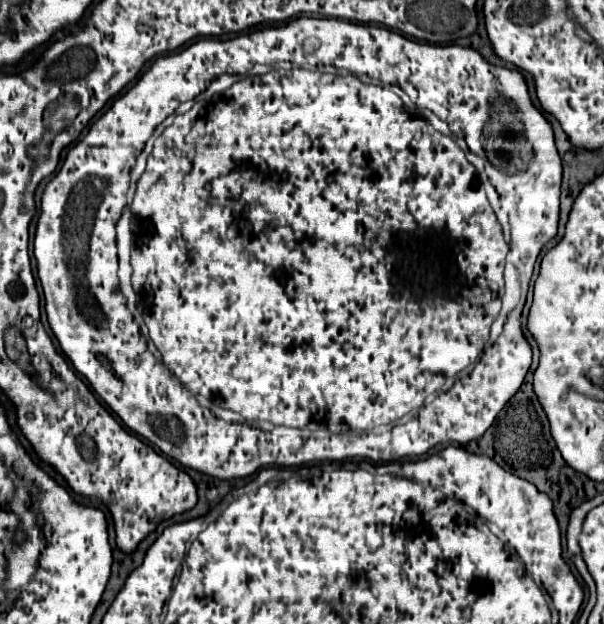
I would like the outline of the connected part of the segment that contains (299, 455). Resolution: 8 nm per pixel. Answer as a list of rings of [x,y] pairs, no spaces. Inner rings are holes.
[[[298,17],[298,18],[296,18],[296,21],[292,21],[292,23],[288,23],[288,25],[280,25],[280,27],[265,27],[265,28],[262,28],[262,29],[258,29],[258,30],[255,30],[255,31],[254,31],[254,32],[252,32],[252,33],[248,33],[248,35],[242,35],[242,34],[240,34],[240,35],[238,35],[238,36],[237,36],[237,37],[234,37],[234,39],[228,39],[228,40],[226,40],[226,41],[219,41],[219,40],[218,40],[218,39],[213,39],[213,38],[212,38],[212,39],[209,39],[209,38],[207,38],[207,37],[204,37],[204,38],[200,38],[200,39],[198,39],[198,40],[196,40],[196,42],[193,42],[193,43],[192,43],[192,44],[191,44],[191,45],[190,45],[190,46],[189,46],[189,47],[186,47],[186,48],[185,48],[185,49],[182,49],[182,51],[180,51],[180,53],[174,53],[174,55],[162,55],[162,57],[158,57],[158,59],[156,59],[156,61],[154,61],[154,63],[152,63],[152,67],[150,67],[150,69],[148,69],[148,71],[146,71],[146,73],[144,73],[144,75],[142,75],[142,77],[140,77],[140,79],[138,79],[138,83],[136,83],[136,85],[134,85],[134,87],[132,87],[132,89],[130,89],[130,91],[126,91],[126,93],[124,93],[124,95],[122,95],[122,97],[118,97],[118,99],[116,99],[116,101],[114,101],[114,103],[112,103],[112,105],[110,105],[110,109],[108,109],[108,111],[106,111],[106,113],[104,113],[104,115],[102,115],[102,117],[100,117],[100,119],[98,119],[98,121],[96,121],[96,123],[94,123],[94,125],[92,125],[92,127],[90,127],[90,131],[88,131],[88,133],[86,133],[86,135],[84,135],[84,137],[82,137],[82,139],[80,139],[80,141],[78,141],[78,143],[76,143],[76,145],[74,145],[74,147],[72,147],[72,149],[70,149],[70,151],[68,151],[68,155],[66,155],[66,161],[64,161],[64,165],[62,165],[62,167],[60,167],[60,171],[58,171],[58,173],[56,173],[56,175],[54,175],[54,179],[50,179],[50,183],[48,183],[48,185],[46,185],[46,189],[44,189],[44,195],[42,195],[42,213],[40,213],[40,219],[38,219],[38,225],[36,225],[36,237],[34,237],[34,257],[36,257],[36,269],[38,269],[38,277],[40,277],[40,283],[42,283],[42,291],[44,291],[44,301],[46,301],[46,305],[44,305],[44,307],[46,307],[46,313],[48,313],[48,323],[50,323],[50,329],[52,329],[52,333],[54,333],[54,335],[56,335],[56,339],[58,339],[58,343],[60,343],[60,349],[62,349],[62,352],[63,352],[63,354],[64,354],[64,356],[66,356],[66,357],[67,357],[67,359],[68,359],[68,360],[69,360],[69,361],[70,361],[70,363],[71,363],[71,364],[72,364],[72,366],[73,366],[73,368],[74,368],[74,370],[75,370],[75,371],[76,371],[76,372],[77,372],[77,373],[82,373],[82,375],[83,375],[83,376],[84,376],[84,377],[86,377],[86,379],[88,379],[88,383],[90,383],[90,385],[92,385],[92,389],[94,389],[94,391],[96,391],[96,393],[98,393],[98,395],[100,395],[100,397],[102,397],[102,399],[104,399],[104,401],[106,401],[106,405],[108,405],[108,407],[110,407],[110,409],[112,409],[112,411],[114,411],[114,413],[116,413],[116,415],[118,415],[118,417],[120,417],[120,419],[122,419],[122,423],[124,423],[124,425],[126,425],[126,427],[128,427],[128,429],[130,429],[130,431],[134,431],[134,433],[138,433],[138,435],[140,435],[140,437],[144,437],[144,439],[148,439],[148,441],[150,441],[150,443],[152,443],[152,445],[156,445],[156,447],[158,447],[158,449],[160,449],[160,451],[162,451],[162,453],[164,453],[164,455],[168,455],[168,457],[172,457],[172,459],[176,459],[176,461],[178,461],[178,463],[182,463],[182,465],[184,465],[184,467],[190,467],[190,469],[196,469],[196,471],[200,471],[200,473],[206,473],[206,475],[212,475],[212,477],[218,477],[218,479],[238,479],[238,477],[248,477],[248,475],[252,475],[252,473],[256,473],[256,471],[258,471],[258,469],[262,469],[262,467],[294,467],[294,465],[305,465],[305,464],[310,464],[310,463],[316,463],[316,462],[324,462],[324,461],[343,461],[343,460],[346,460],[346,459],[348,459],[348,457],[366,457],[366,459],[372,459],[372,461],[384,461],[384,463],[388,463],[388,461],[398,461],[398,459],[402,459],[402,457],[420,457],[420,455],[424,455],[424,453],[426,453],[426,451],[430,451],[430,449],[432,449],[432,447],[434,447],[434,445],[437,445],[437,444],[439,444],[439,443],[454,443],[454,444],[456,444],[456,443],[458,443],[458,444],[459,444],[459,445],[466,445],[466,444],[467,444],[467,443],[468,443],[468,441],[472,441],[472,439],[478,439],[478,437],[482,437],[482,435],[484,435],[484,433],[486,433],[486,429],[488,429],[488,427],[490,427],[490,425],[492,425],[492,423],[494,423],[494,419],[496,419],[496,415],[498,415],[498,413],[500,413],[500,409],[502,409],[502,407],[504,407],[504,405],[506,405],[506,403],[508,403],[508,399],[510,399],[510,397],[512,397],[512,395],[514,395],[514,393],[516,393],[516,391],[518,391],[518,387],[520,387],[520,385],[522,385],[522,383],[524,383],[524,375],[526,375],[526,373],[528,373],[528,369],[530,369],[530,361],[532,361],[532,347],[530,347],[530,343],[528,343],[528,339],[526,339],[526,337],[524,337],[524,333],[522,333],[522,325],[520,325],[520,317],[522,317],[522,309],[524,309],[524,303],[526,303],[526,298],[527,298],[527,293],[528,293],[528,289],[529,289],[529,283],[530,283],[530,280],[531,280],[531,277],[532,277],[532,274],[533,274],[533,271],[534,271],[534,263],[536,263],[536,259],[538,259],[538,255],[540,255],[540,251],[542,251],[542,247],[544,247],[544,245],[546,245],[546,243],[548,243],[548,241],[550,241],[550,239],[552,239],[552,237],[556,237],[556,231],[558,231],[558,215],[560,215],[560,207],[558,207],[558,205],[560,205],[560,203],[558,203],[558,199],[560,199],[560,179],[562,179],[562,161],[560,161],[560,155],[558,155],[558,151],[556,151],[556,145],[554,145],[554,133],[552,133],[552,127],[550,127],[550,123],[548,123],[548,121],[546,121],[546,117],[544,117],[544,115],[542,115],[542,113],[540,113],[540,111],[538,111],[538,109],[536,109],[536,107],[534,107],[534,105],[532,105],[532,101],[530,101],[530,95],[528,95],[528,85],[526,85],[526,81],[524,81],[524,77],[522,77],[522,73],[520,73],[520,71],[518,71],[518,69],[506,69],[506,67],[494,67],[494,65],[490,65],[490,63],[486,63],[486,61],[484,61],[484,59],[482,59],[482,55],[480,55],[480,53],[478,53],[478,51],[476,51],[476,49],[470,49],[470,47],[460,47],[460,45],[446,45],[446,47],[442,47],[442,45],[430,45],[430,43],[424,43],[424,41],[416,41],[416,39],[408,39],[408,37],[404,37],[404,35],[400,35],[400,33],[396,33],[396,31],[390,31],[390,29],[386,29],[386,27],[374,27],[374,25],[362,25],[362,23],[350,23],[350,21],[346,21],[346,20],[344,20],[344,21],[343,21],[343,20],[341,20],[341,19],[336,19],[336,18],[318,18],[318,17],[300,17],[300,18],[299,18],[299,17]],[[200,93],[202,93],[202,95],[203,95],[203,97],[204,97],[204,98],[205,98],[205,99],[206,99],[206,100],[207,100],[207,101],[196,101],[196,103],[194,103],[194,107],[192,107],[192,109],[190,109],[190,111],[186,111],[186,113],[184,113],[184,115],[175,115],[175,114],[173,114],[173,115],[172,115],[172,113],[174,113],[174,111],[176,111],[176,109],[178,109],[178,107],[180,107],[180,105],[182,105],[182,103],[184,103],[184,101],[190,101],[190,99],[196,99],[196,97],[198,97],[198,95],[200,95]],[[496,97],[502,97],[502,99],[504,99],[504,101],[508,101],[508,103],[510,103],[510,107],[512,107],[512,109],[514,109],[514,111],[518,111],[518,113],[520,113],[520,121],[522,121],[522,125],[524,125],[524,135],[526,135],[526,139],[528,139],[528,141],[530,141],[530,143],[532,143],[532,147],[534,147],[534,159],[532,159],[532,151],[528,151],[528,145],[526,145],[526,141],[524,141],[524,139],[522,139],[522,141],[518,141],[518,137],[520,137],[520,121],[518,121],[518,119],[516,119],[516,115],[514,115],[514,113],[512,113],[512,111],[510,111],[510,109],[508,109],[508,107],[506,107],[506,105],[500,105],[500,107],[498,107],[498,109],[496,109],[496,111],[494,111],[494,113],[492,113],[492,117],[490,117],[490,107],[492,107],[492,103],[494,103],[494,99],[496,99]],[[411,99],[412,99],[412,101],[414,101],[414,103],[416,103],[416,105],[418,105],[418,107],[422,107],[422,109],[430,109],[430,111],[434,111],[434,113],[436,113],[436,115],[438,115],[438,117],[440,117],[440,119],[442,119],[442,121],[446,121],[446,123],[448,123],[448,127],[450,127],[450,131],[452,131],[452,133],[454,133],[454,135],[458,135],[458,137],[480,137],[480,133],[482,133],[482,127],[484,127],[484,125],[486,125],[486,127],[484,127],[484,135],[482,135],[482,139],[484,139],[484,151],[486,151],[486,157],[488,157],[488,161],[490,161],[490,163],[492,163],[492,165],[494,165],[494,167],[496,167],[496,171],[494,171],[494,169],[490,169],[490,171],[488,171],[488,173],[490,173],[490,183],[492,183],[492,185],[494,185],[494,187],[493,187],[493,186],[492,186],[492,185],[491,185],[491,184],[490,184],[490,183],[489,183],[489,181],[488,181],[488,180],[487,180],[487,179],[486,179],[486,178],[483,178],[483,181],[482,181],[482,183],[476,183],[476,181],[478,181],[478,177],[476,177],[476,169],[474,169],[474,167],[472,167],[472,165],[470,165],[470,163],[468,163],[468,161],[466,161],[466,157],[464,157],[464,153],[462,153],[462,151],[460,151],[460,149],[458,149],[458,145],[456,145],[456,143],[454,143],[454,141],[452,141],[452,139],[450,139],[450,137],[446,137],[446,135],[440,135],[440,133],[438,133],[438,131],[436,131],[436,129],[434,129],[434,127],[432,127],[432,125],[430,125],[430,123],[428,123],[428,121],[426,121],[426,119],[424,119],[424,117],[422,117],[422,115],[420,115],[420,113],[418,113],[418,111],[410,111],[410,109],[406,109],[406,108],[411,108],[411,107],[414,107],[414,104],[413,104],[413,103],[412,103],[412,102],[411,102]],[[516,155],[520,155],[520,157],[522,157],[522,159],[520,159],[520,161],[530,161],[530,159],[532,159],[532,165],[530,165],[530,169],[526,169],[526,171],[524,171],[524,173],[518,173],[518,171],[520,171],[520,169],[512,169],[512,157],[514,157],[514,159],[516,159]],[[138,297],[142,297],[142,309],[144,309],[144,322],[143,322],[143,311],[142,311],[142,310],[140,310],[140,308],[138,308],[138,307],[137,307],[137,301],[138,301]],[[141,322],[142,322],[142,323],[143,323],[143,324],[144,324],[144,323],[146,323],[146,325],[148,325],[148,331],[149,331],[149,335],[148,335],[148,337],[149,337],[149,339],[148,339],[148,340],[146,340],[146,337],[144,337],[144,335],[142,335],[142,333],[140,333],[140,325],[141,325]],[[100,354],[103,354],[103,355],[105,355],[105,356],[106,356],[106,357],[108,357],[108,359],[110,359],[110,363],[112,363],[112,373],[108,373],[108,370],[107,370],[107,369],[106,369],[106,368],[105,368],[105,367],[103,367],[103,366],[102,366],[102,365],[101,365],[101,364],[100,364],[100,362],[99,362],[99,361],[98,361],[98,356],[99,356],[99,355],[100,355]]]

